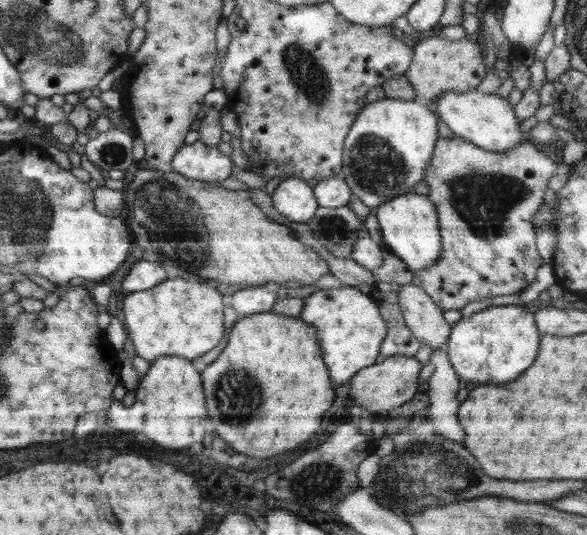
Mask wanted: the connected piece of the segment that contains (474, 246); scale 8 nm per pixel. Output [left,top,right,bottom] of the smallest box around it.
[412,138,557,310]

